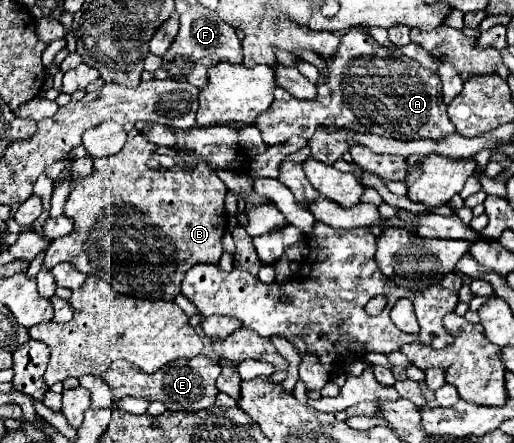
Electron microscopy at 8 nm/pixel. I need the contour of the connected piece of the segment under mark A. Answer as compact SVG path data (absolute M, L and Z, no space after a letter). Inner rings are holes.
M351 28L341 36L335 58L327 62L329 78L327 82L319 78L315 100L297 100L287 90L277 88L275 104L271 104L271 108L257 118L257 128L261 130L265 144L285 144L287 138L295 134L309 140L319 124L331 130L349 128L401 140L443 140L443 136L453 134L455 126L451 124L447 106L441 100L439 76L421 68L411 58L377 46L381 44L375 42L365 30ZM357 46L371 48L357 54Z

